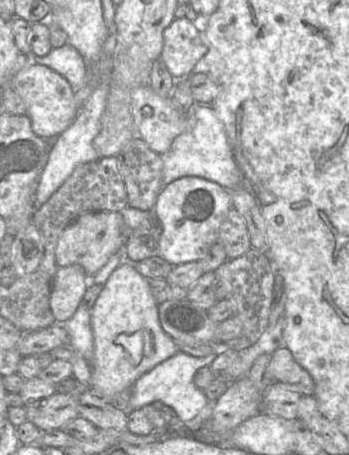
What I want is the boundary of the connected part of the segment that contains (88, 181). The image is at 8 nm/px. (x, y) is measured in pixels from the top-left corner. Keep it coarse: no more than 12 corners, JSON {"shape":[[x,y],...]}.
{"shape":[[116,157],[75,167],[32,221],[53,279],[60,235],[75,218],[128,207]]}

